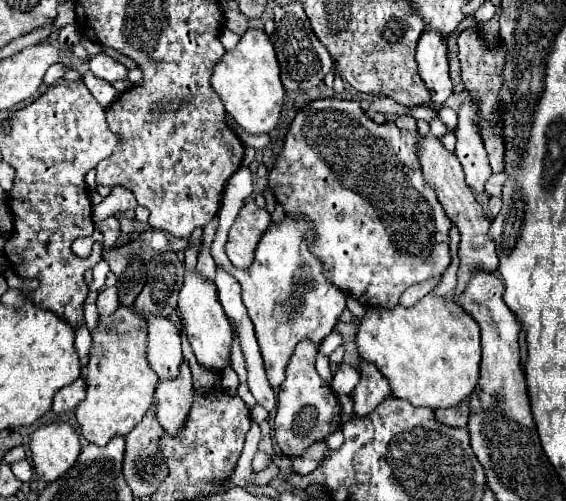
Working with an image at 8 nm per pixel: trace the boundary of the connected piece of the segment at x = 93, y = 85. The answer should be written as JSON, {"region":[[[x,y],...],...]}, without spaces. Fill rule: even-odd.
{"region":[[[90,71],[84,75],[84,85],[88,87],[88,91],[92,93],[92,97],[94,97],[102,107],[108,107],[108,105],[118,97],[118,93],[116,93],[116,89],[112,87],[112,83],[94,77]]]}

